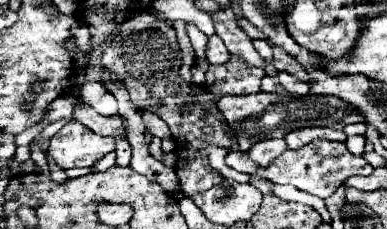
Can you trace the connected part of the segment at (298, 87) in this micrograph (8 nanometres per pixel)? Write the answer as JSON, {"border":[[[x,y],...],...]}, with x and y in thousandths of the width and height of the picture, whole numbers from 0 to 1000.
{"border":[[[718,314],[718,358],[729,367],[729,384],[739,393],[739,402],[755,402],[755,410],[775,410],[775,419],[791,419],[796,402],[801,402],[801,384],[796,384],[796,367],[791,358],[775,358],[760,323],[749,323],[749,314]]]}

